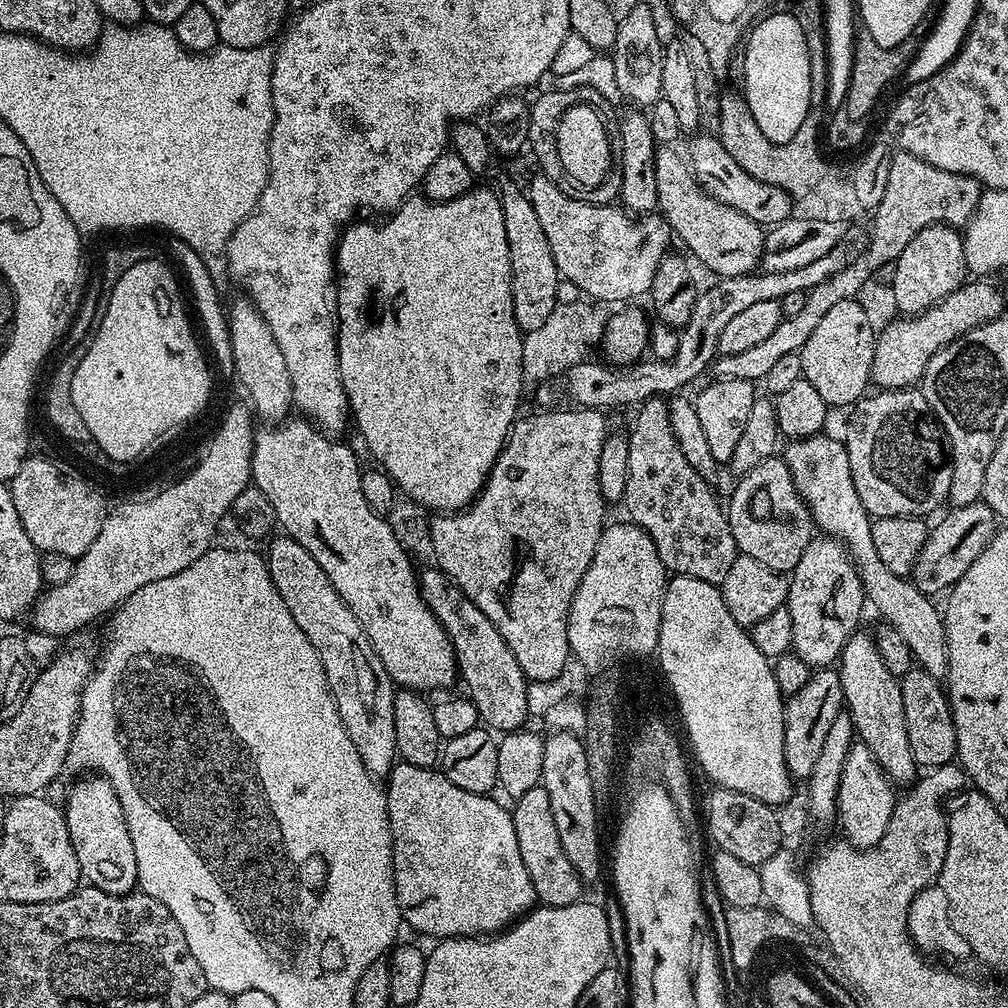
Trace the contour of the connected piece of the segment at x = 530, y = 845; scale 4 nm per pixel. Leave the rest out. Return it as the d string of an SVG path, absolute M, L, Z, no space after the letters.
M542 786L526 790L526 794L515 797L513 804L516 805L511 805L510 811L514 834L518 834L518 851L522 853L522 862L526 862L526 874L530 874L537 901L546 908L581 903L586 884L570 866L566 850L562 850L558 826L554 826L554 810L550 810L550 794Z

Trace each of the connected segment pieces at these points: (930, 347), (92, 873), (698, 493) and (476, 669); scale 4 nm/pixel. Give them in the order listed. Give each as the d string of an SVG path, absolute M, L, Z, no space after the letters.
M965 282L958 290L942 298L933 308L928 308L917 316L896 318L900 320L886 325L884 333L881 331L877 335L871 383L880 390L919 385L923 381L930 358L934 358L940 348L954 342L971 328L998 318L1005 310L1004 296L994 285Z
M84 774L72 788L68 801L62 804L66 818L66 826L70 830L70 842L74 846L74 854L78 854L80 875L91 887L102 890L106 894L127 896L137 891L138 858L134 854L134 842L130 838L130 830L126 822L126 814L122 810L122 802L118 802L118 794L114 794L114 786L110 786L108 777L99 774Z
M653 398L644 401L635 412L636 421L632 424L632 432L627 433L630 474L626 478L626 494L622 501L622 508L628 511L627 519L637 524L654 542L669 573L698 578L702 582L718 586L726 578L726 574L730 574L730 566L734 566L738 555L734 534L728 525L727 515L722 511L721 501L720 504L716 501L716 496L712 493L713 485L700 479L679 449L674 430L671 429L667 403L663 399Z
M429 566L429 568L422 568L419 571L418 579L420 581L420 597L422 597L423 601L426 602L427 608L434 613L435 617L438 618L439 624L443 626L444 632L448 636L448 640L452 643L452 648L455 650L456 656L456 664L457 664L457 671L461 676L462 682L464 680L467 688L470 690L468 692L469 699L475 704L475 708L479 712L479 716L481 721L487 726L490 727L493 731L499 733L506 733L506 732L514 732L519 731L525 724L523 724L527 719L529 719L530 713L528 710L528 685L529 681L525 676L524 672L521 670L520 665L518 665L518 660L514 657L514 652L510 650L510 646L506 645L506 640L502 638L501 634L498 630L495 629L494 624L490 622L490 618L486 617L486 614L483 614L482 610L478 609L478 606L474 604L474 602L470 601L468 595L465 594L464 591L461 590L455 583L453 583L449 578L445 575L443 571L435 566Z

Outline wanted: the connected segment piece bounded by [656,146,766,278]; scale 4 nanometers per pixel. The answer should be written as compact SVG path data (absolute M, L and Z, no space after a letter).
M664 146L656 153L656 203L675 239L681 240L717 277L746 276L757 271L764 252L765 229L746 214L718 202L704 191L687 159L680 160L675 147Z

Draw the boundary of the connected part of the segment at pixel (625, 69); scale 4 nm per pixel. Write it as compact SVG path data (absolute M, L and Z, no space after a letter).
M636 4L625 16L621 15L616 29L616 42L611 49L610 57L613 60L615 81L618 82L618 90L625 101L629 100L632 106L651 106L661 98L662 66L664 65L665 41L660 41L660 32L656 29L656 20L652 12L644 4Z

